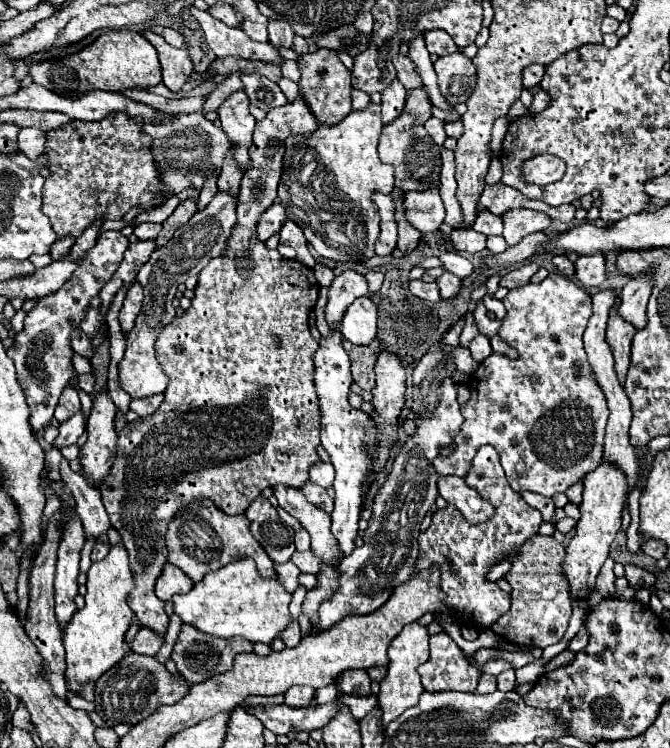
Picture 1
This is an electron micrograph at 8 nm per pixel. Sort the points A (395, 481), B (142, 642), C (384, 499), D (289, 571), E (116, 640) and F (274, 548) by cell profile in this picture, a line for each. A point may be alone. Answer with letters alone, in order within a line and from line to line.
A C
B
D
E
F

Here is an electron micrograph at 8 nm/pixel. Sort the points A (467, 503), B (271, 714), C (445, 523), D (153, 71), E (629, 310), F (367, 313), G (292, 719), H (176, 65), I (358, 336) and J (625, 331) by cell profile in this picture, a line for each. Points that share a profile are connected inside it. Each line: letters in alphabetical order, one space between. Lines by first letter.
A
B G
C
D
E
F I
H
J

